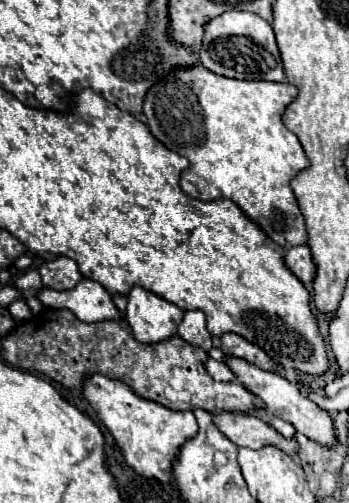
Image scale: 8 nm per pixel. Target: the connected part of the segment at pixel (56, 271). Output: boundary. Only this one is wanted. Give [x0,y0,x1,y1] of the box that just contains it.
[39,257,83,291]

